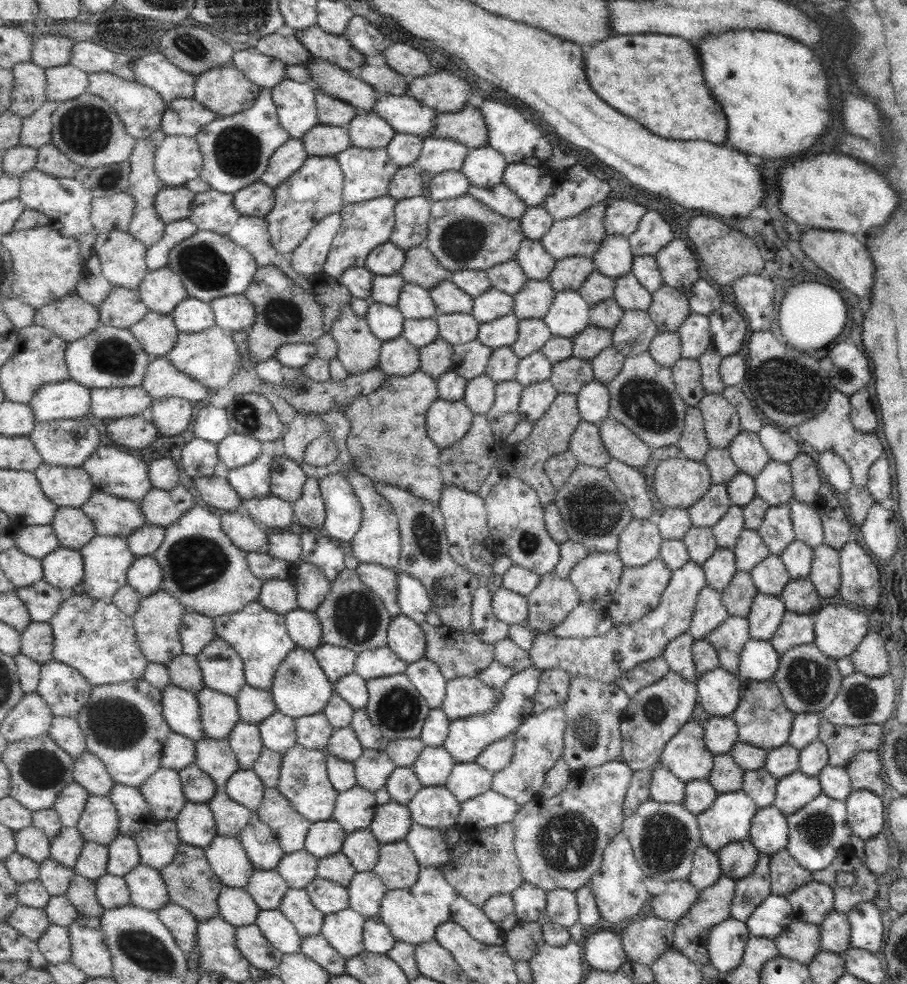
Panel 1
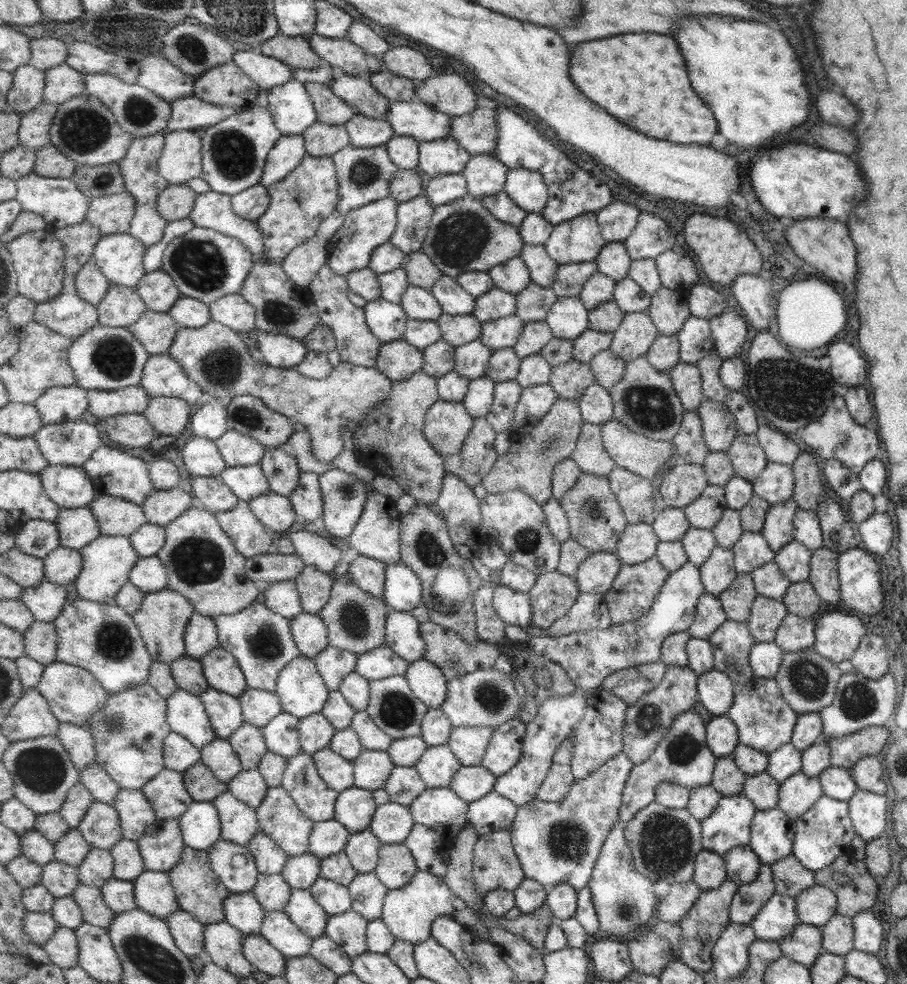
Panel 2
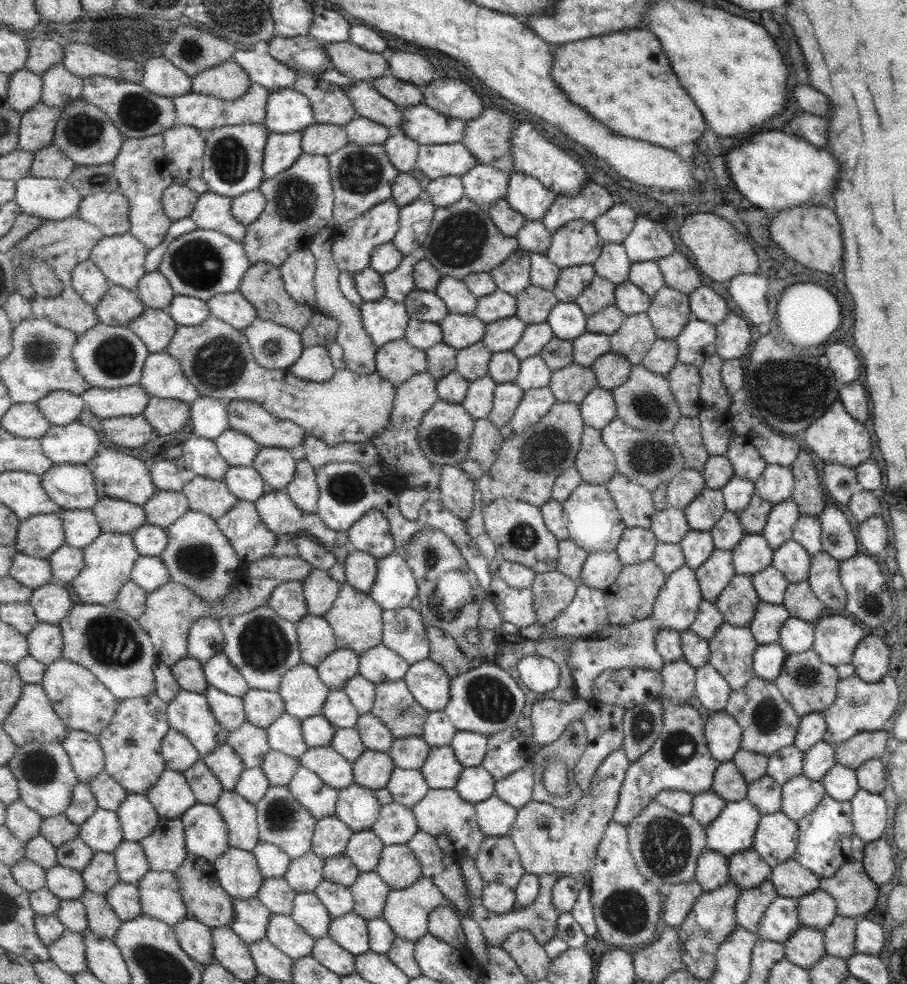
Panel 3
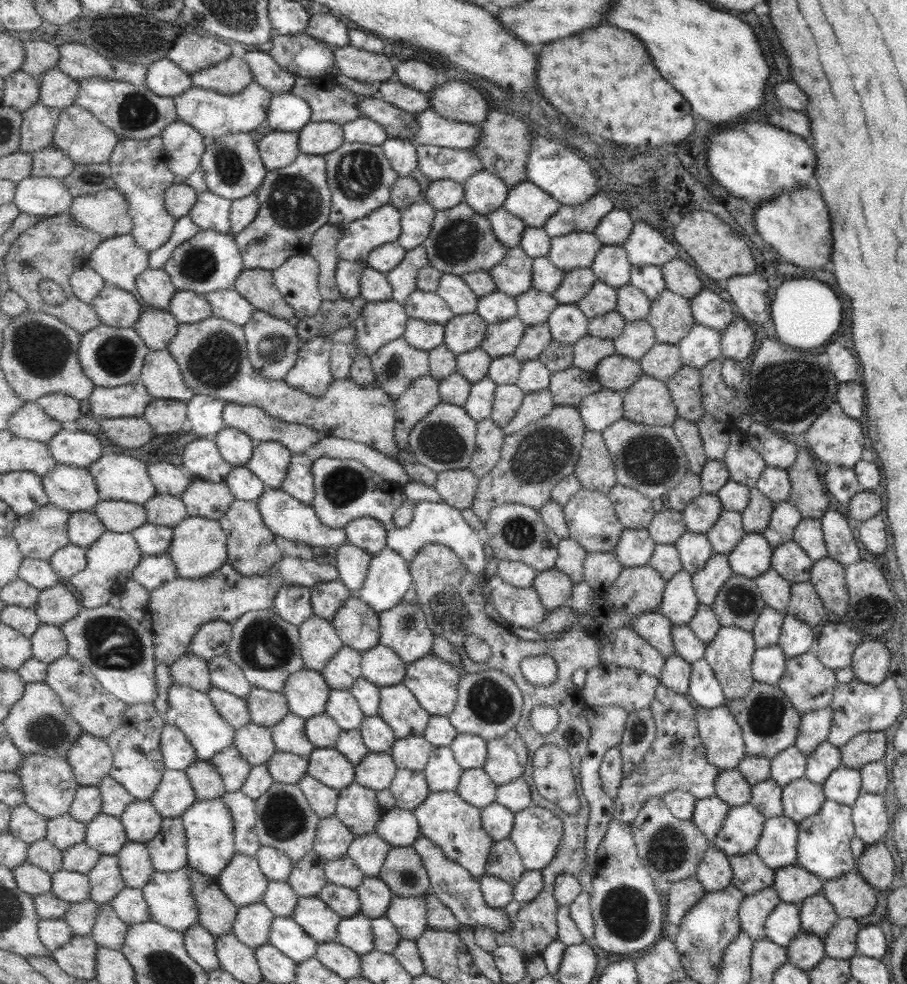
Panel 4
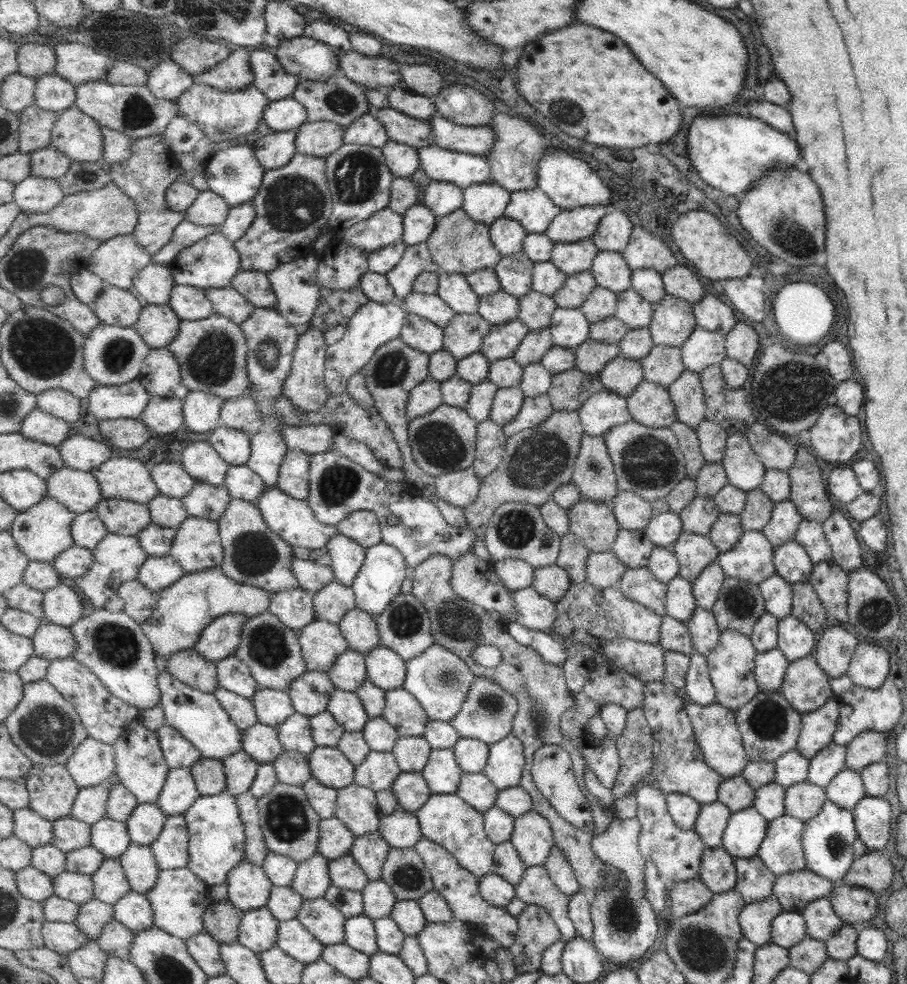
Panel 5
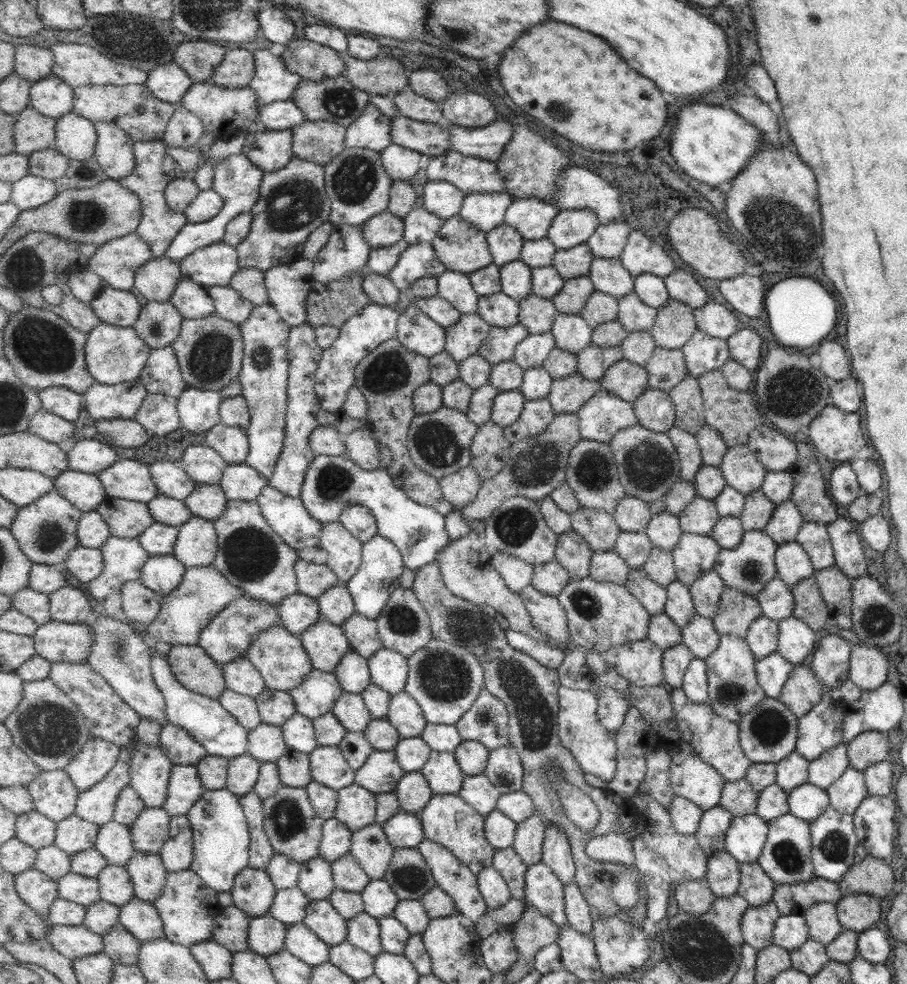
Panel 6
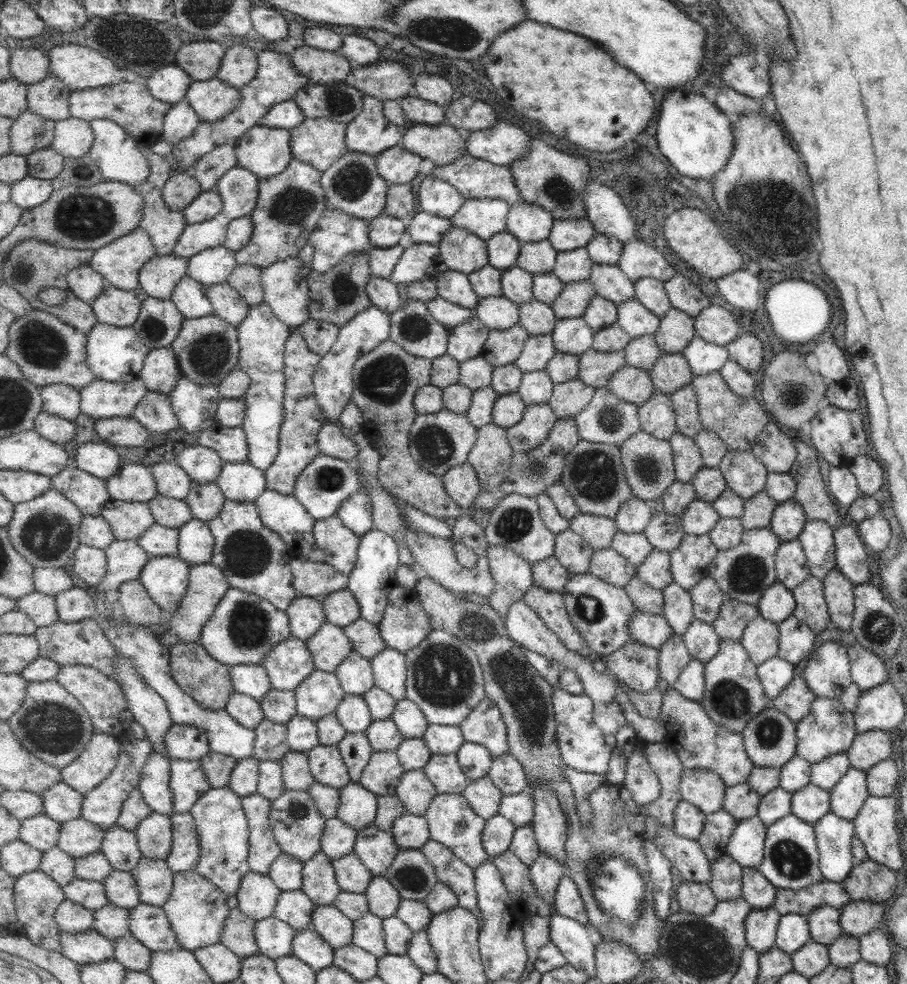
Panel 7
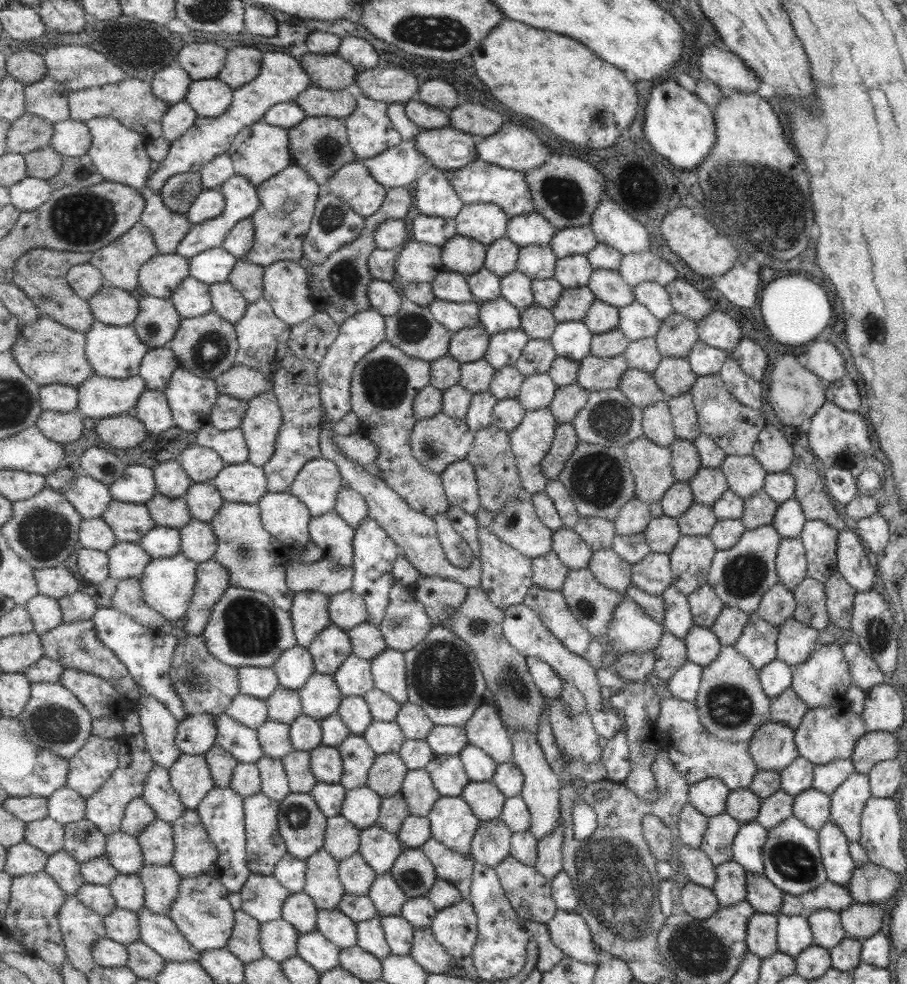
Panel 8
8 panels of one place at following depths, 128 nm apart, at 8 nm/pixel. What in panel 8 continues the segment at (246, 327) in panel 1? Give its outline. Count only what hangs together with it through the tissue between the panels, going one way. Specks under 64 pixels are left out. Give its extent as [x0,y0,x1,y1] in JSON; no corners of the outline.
[210,281,249,324]

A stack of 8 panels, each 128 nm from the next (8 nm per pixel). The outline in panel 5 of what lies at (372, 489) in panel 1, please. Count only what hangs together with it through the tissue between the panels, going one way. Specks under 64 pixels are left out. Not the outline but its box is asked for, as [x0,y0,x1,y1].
[338,510,383,549]

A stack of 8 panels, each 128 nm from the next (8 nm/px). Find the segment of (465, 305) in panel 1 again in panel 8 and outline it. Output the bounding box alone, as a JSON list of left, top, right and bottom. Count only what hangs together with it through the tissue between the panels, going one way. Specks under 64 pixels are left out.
[431,270,474,302]

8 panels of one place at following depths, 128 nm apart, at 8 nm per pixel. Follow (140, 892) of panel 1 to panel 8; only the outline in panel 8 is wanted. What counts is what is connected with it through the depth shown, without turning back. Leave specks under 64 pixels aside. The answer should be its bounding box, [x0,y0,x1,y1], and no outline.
[168,874,235,952]

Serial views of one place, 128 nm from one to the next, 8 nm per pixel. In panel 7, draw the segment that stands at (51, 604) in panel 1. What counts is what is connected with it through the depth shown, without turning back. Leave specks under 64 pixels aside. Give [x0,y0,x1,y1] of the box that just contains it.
[56,588,98,623]

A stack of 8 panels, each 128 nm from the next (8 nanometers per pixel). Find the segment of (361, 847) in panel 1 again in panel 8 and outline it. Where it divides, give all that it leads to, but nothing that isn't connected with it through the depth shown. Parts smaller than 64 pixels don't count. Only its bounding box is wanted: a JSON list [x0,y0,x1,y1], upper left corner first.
[358,825,405,875]

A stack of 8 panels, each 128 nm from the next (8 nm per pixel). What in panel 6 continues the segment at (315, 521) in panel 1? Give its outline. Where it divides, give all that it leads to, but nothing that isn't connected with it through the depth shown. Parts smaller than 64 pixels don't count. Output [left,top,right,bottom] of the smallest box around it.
[268,324,325,498]

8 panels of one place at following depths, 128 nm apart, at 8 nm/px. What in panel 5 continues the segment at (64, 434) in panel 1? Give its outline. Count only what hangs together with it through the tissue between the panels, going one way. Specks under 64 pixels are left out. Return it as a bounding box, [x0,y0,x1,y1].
[58,436,111,472]

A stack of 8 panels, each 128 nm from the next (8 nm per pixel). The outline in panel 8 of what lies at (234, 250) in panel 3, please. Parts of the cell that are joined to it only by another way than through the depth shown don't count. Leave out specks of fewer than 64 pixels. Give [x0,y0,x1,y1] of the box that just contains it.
[190,247,238,285]

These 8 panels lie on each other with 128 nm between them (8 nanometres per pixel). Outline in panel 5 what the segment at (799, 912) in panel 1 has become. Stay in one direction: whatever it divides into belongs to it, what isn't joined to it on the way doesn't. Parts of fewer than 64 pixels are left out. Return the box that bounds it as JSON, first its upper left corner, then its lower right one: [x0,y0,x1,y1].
[799,898,843,943]

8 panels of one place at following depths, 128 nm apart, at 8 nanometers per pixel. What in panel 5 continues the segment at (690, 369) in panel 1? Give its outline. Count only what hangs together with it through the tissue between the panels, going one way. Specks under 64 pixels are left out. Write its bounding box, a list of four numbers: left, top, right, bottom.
[668,369,707,429]

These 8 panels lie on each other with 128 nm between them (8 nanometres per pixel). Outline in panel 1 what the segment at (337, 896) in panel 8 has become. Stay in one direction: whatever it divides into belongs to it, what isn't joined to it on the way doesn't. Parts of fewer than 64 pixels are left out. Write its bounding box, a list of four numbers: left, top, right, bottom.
[277,848,319,889]

